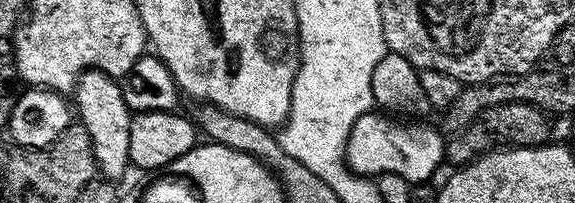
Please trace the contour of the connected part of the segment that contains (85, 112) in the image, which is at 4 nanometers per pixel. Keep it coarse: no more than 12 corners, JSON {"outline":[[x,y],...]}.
{"outline":[[88,69],[73,92],[101,174],[130,167],[133,114],[119,82]]}

